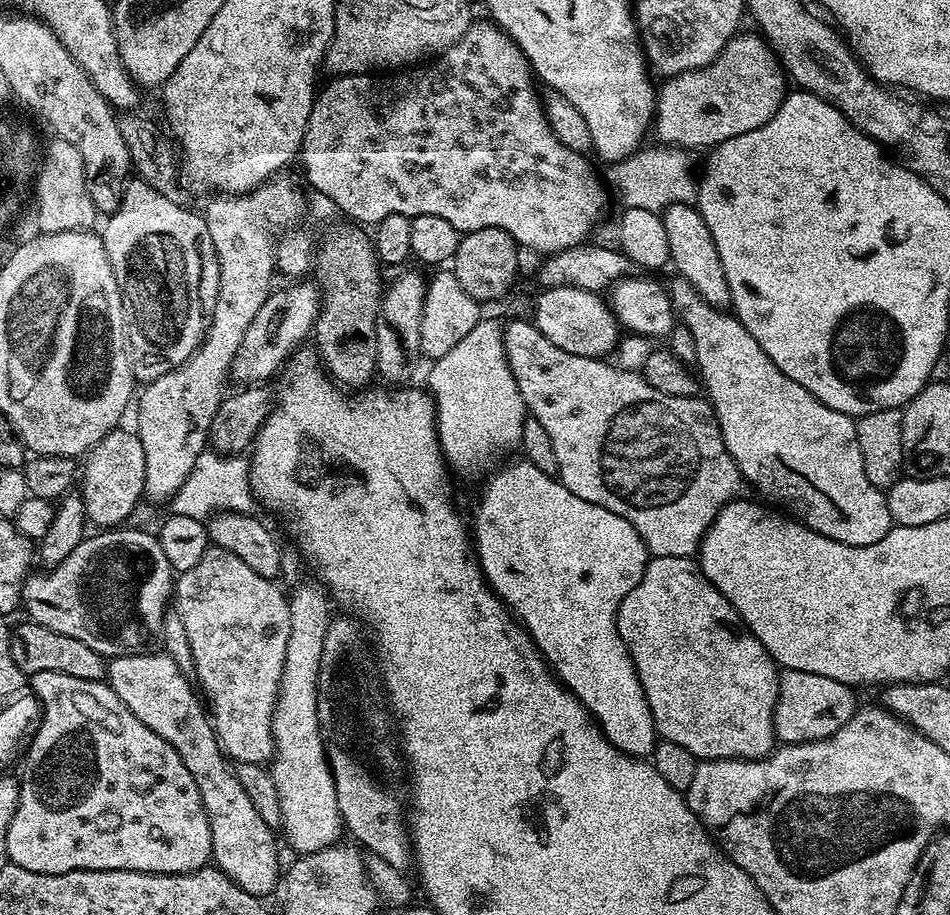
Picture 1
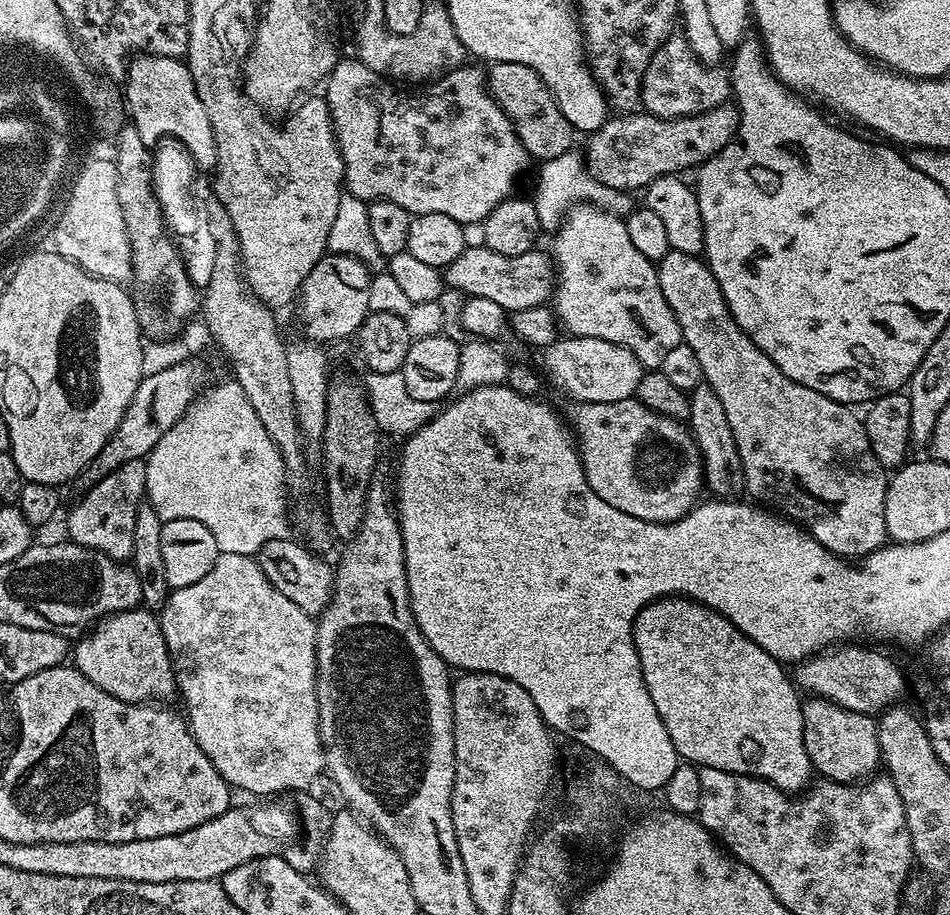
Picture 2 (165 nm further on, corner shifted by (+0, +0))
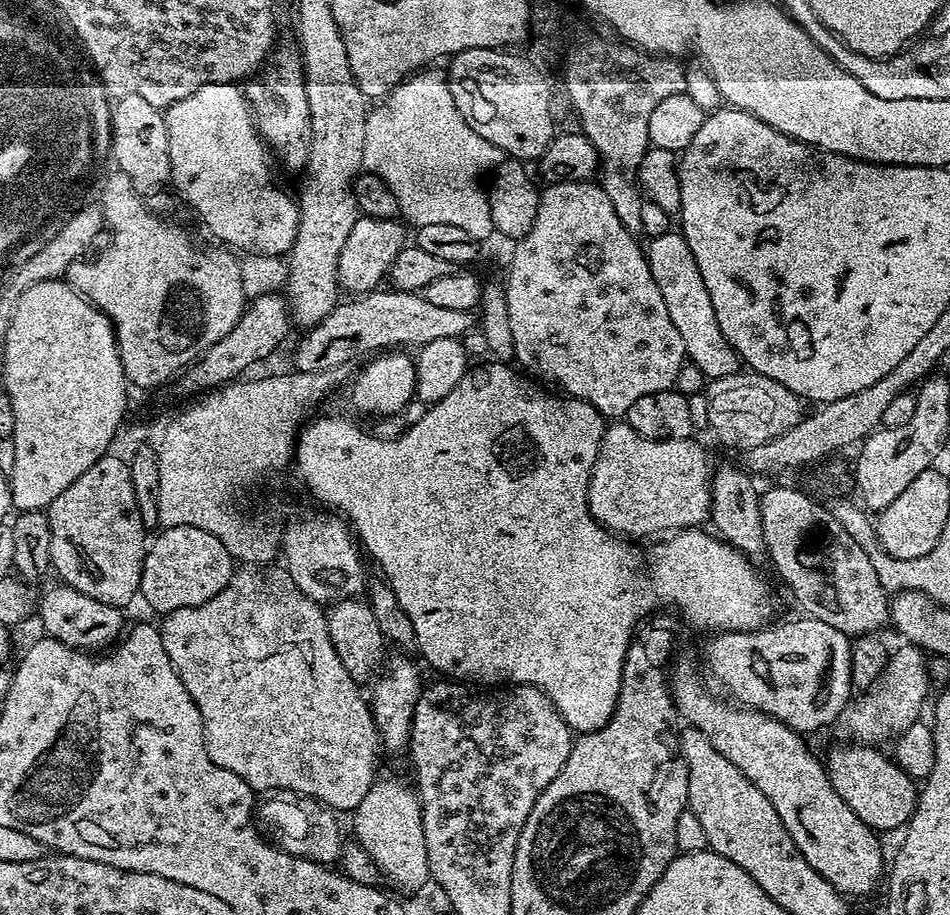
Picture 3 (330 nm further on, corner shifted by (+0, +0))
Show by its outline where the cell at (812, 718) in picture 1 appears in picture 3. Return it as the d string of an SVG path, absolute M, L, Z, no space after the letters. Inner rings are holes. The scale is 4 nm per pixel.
M851 746L852 748L832 748L826 756L828 777L838 790L838 798L866 822L877 833L892 832L903 829L912 811L916 809L917 785L896 764L891 755L883 756L881 749L876 746Z

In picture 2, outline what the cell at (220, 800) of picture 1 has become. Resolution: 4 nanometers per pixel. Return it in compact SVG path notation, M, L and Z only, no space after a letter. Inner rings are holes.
M137 606L113 612L77 640L80 641L77 644L75 641L70 652L71 663L83 676L90 678L98 690L106 690L106 694L127 704L142 704L149 698L168 702L171 696L177 695L172 659L155 611Z

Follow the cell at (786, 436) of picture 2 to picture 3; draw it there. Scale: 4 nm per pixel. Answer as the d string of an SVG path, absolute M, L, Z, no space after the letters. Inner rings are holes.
M669 230L666 234L651 237L646 244L646 255L650 274L654 274L654 282L658 282L658 290L666 302L666 311L678 329L682 338L684 355L706 376L709 381L726 378L741 371L740 356L726 342L726 334L722 334L722 326L718 326L718 314L714 314L714 302L710 302L710 290L706 290L706 282L702 282L702 274L694 262L694 250L690 250L690 242L686 242L683 232Z

